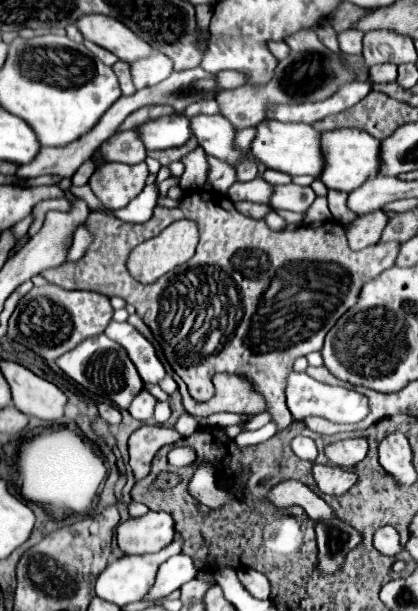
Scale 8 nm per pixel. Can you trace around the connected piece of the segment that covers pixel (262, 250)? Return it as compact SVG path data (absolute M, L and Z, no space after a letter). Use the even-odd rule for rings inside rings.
M214 190L186 192L176 208L158 208L144 224L128 224L114 216L92 212L84 226L94 238L84 256L76 262L66 262L62 266L44 270L42 276L48 282L58 284L66 290L96 290L106 296L122 296L128 304L136 308L136 314L152 330L154 338L160 338L160 346L164 348L168 364L186 382L188 392L194 400L204 402L212 398L212 376L216 372L242 374L244 378L254 382L258 392L264 394L266 410L272 414L272 420L278 424L280 430L288 428L292 422L292 414L286 406L284 388L286 378L292 372L294 360L322 348L324 336L338 322L338 318L356 304L362 286L368 280L374 280L386 268L390 268L400 248L396 242L388 242L352 252L346 242L346 230L336 220L318 228L300 226L292 232L274 232L266 226L264 220L254 220L240 214L224 194ZM182 218L194 220L198 224L200 242L196 246L194 258L182 266L176 266L154 284L140 284L138 280L134 280L126 270L126 260L132 248L158 236L166 226Z

